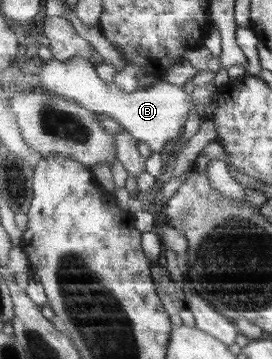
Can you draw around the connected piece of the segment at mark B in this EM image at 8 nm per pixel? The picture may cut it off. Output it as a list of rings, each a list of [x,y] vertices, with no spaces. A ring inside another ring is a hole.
[[[81,56],[71,58],[68,62],[60,62],[53,58],[43,62],[41,72],[38,74],[39,87],[51,95],[59,95],[65,99],[75,100],[83,108],[93,113],[113,118],[121,127],[129,131],[136,139],[146,142],[153,151],[165,153],[166,145],[179,139],[191,110],[197,108],[191,91],[176,84],[159,80],[149,88],[138,91],[125,92],[114,82],[105,82],[97,73],[96,66],[91,66]]]

